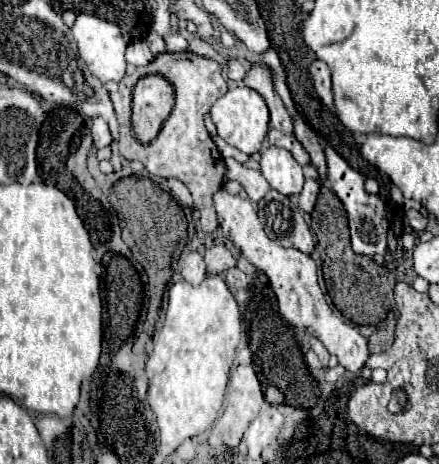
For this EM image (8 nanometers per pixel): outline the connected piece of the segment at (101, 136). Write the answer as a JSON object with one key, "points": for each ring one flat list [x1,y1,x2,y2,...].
{"points":[[95,119,93,123,93,143,97,149,101,147,107,147,111,145,111,131,109,131,109,125,103,121,103,119]]}

